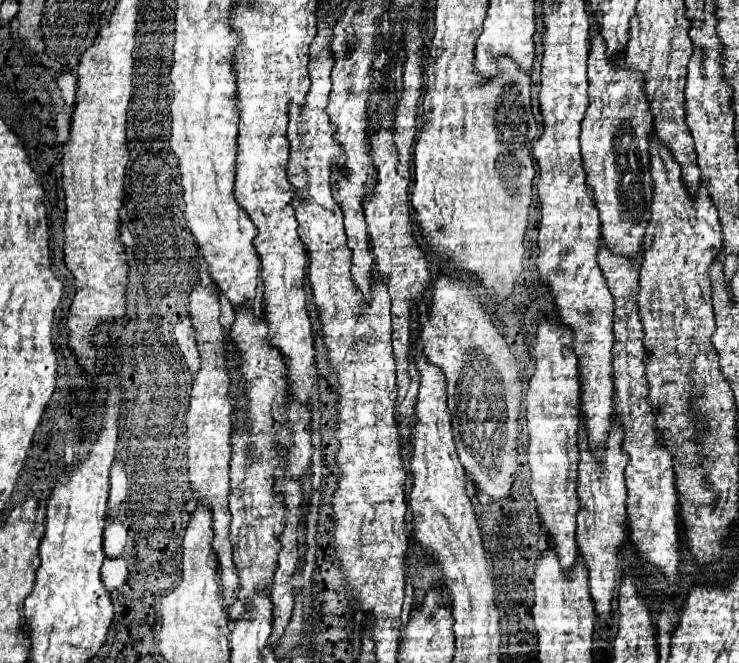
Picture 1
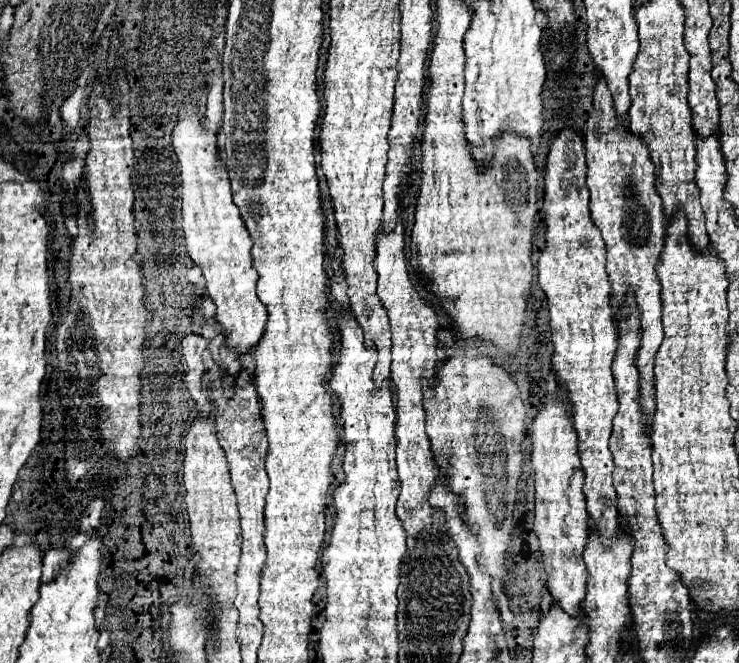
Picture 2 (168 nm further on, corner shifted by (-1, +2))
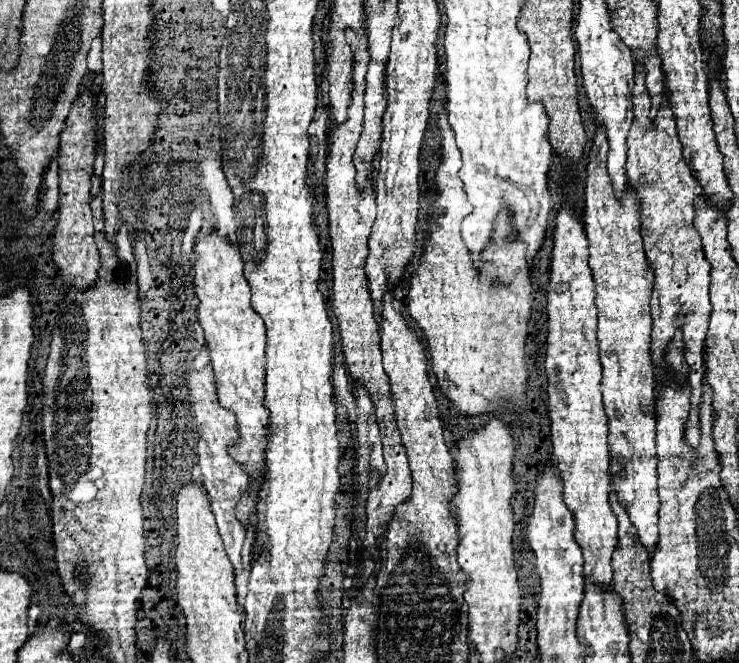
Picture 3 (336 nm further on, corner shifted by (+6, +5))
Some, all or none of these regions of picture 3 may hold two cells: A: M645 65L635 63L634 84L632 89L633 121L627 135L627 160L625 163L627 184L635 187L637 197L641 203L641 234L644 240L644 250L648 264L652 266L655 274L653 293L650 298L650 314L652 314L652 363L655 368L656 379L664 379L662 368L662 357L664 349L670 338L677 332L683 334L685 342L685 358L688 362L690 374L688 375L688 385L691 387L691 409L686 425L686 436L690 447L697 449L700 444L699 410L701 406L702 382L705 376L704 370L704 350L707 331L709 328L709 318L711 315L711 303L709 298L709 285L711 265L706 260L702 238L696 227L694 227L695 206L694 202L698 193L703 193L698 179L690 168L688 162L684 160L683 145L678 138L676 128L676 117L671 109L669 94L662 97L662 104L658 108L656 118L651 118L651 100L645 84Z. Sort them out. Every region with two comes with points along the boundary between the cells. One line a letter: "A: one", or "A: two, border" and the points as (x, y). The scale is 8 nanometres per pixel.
A: one

